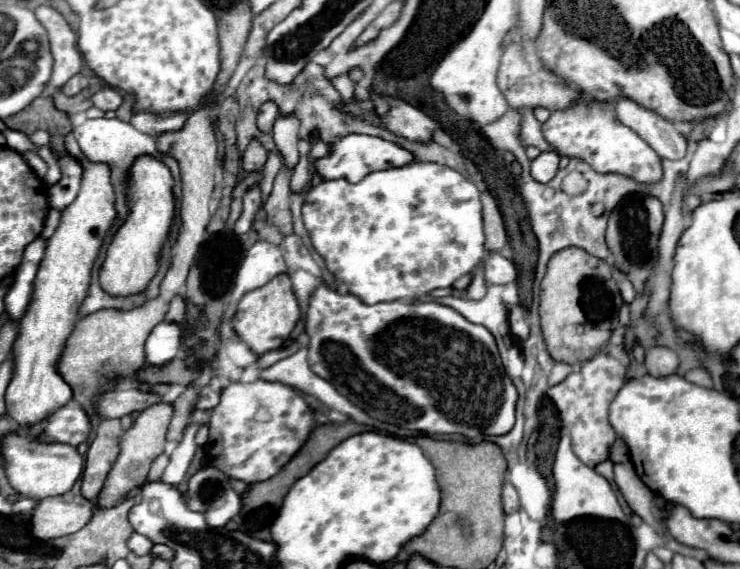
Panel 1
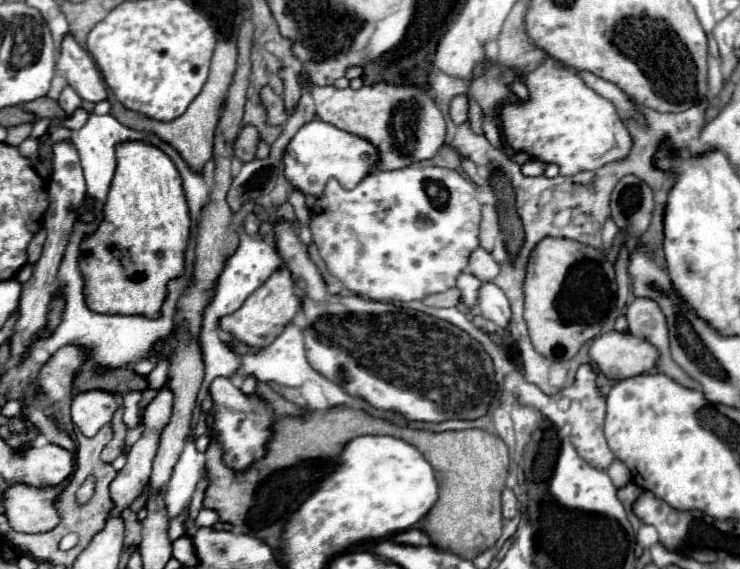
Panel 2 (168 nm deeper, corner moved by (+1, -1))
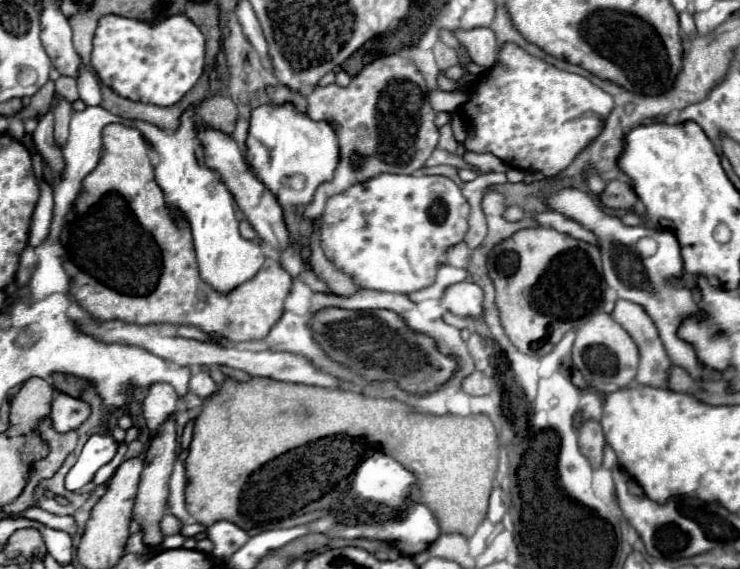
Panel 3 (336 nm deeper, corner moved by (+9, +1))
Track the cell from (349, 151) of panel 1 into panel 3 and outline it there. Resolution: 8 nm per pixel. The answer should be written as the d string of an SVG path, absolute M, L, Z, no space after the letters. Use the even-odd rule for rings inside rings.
M291 104L259 106L251 114L247 138L247 156L253 172L267 184L279 204L307 206L313 202L315 190L333 180L339 164L337 134L327 122L315 122L307 114L297 112Z

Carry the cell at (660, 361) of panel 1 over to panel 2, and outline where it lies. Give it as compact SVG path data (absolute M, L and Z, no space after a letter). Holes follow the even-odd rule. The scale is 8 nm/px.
M605 332L589 346L589 358L607 380L625 380L649 372L657 362L657 350L629 332Z

